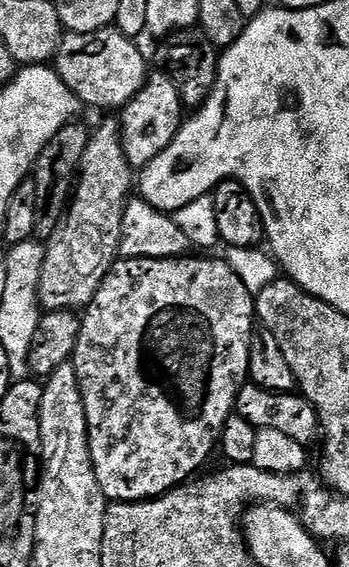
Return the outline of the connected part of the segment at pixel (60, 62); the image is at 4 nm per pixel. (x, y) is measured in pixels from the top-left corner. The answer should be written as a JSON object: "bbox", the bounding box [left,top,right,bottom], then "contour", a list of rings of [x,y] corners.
{"bbox":[54,28,150,112],"contour":[[[115,28],[85,34],[65,33],[54,59],[54,69],[66,84],[66,88],[70,88],[70,92],[74,92],[76,99],[85,107],[93,106],[96,110],[108,110],[104,112],[119,112],[124,109],[127,102],[134,100],[134,96],[138,96],[150,73],[150,67],[144,59],[143,52],[136,45],[133,39]]]}

